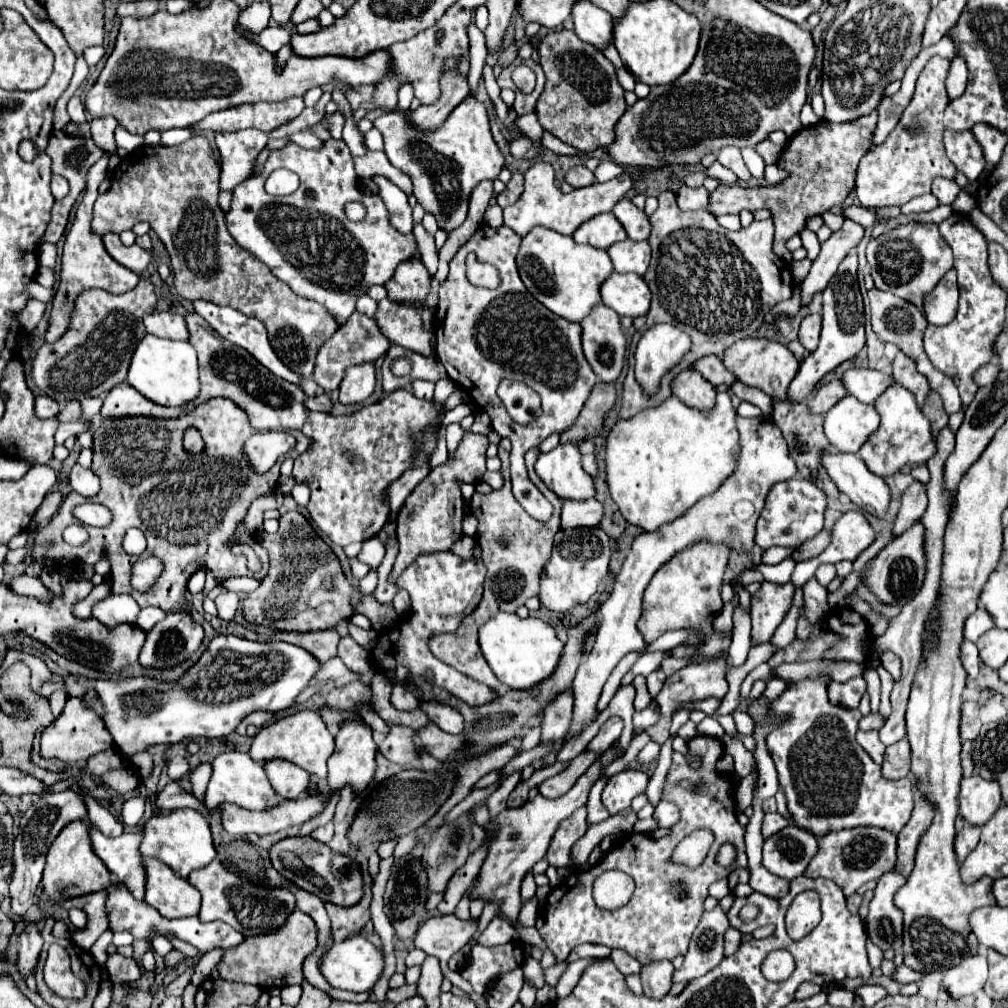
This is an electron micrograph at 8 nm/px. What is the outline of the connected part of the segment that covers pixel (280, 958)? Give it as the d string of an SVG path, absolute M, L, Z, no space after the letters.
M297 909L291 913L285 927L281 927L279 931L273 931L269 935L259 935L259 937L247 937L239 947L225 951L221 961L217 963L217 971L221 979L241 981L263 989L295 985L303 981L301 965L305 957L315 949L317 949L317 925L307 913Z

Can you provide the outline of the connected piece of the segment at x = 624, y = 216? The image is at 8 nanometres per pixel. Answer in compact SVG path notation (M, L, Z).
M621 199L613 207L613 215L617 217L617 221L621 221L629 239L633 239L633 241L649 239L649 235L651 235L649 217L645 215L645 211L637 209L629 199Z

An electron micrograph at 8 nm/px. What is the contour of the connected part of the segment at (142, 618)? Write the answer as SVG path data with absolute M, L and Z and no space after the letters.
M155 607L141 609L141 611L139 611L139 615L137 615L135 625L139 625L143 631L149 631L155 623L163 621L165 617L167 617L167 613L165 613L165 611L161 611L161 609L155 609Z

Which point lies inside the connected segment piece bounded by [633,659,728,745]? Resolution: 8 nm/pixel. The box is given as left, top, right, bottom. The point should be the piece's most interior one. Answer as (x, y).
(705, 680)

